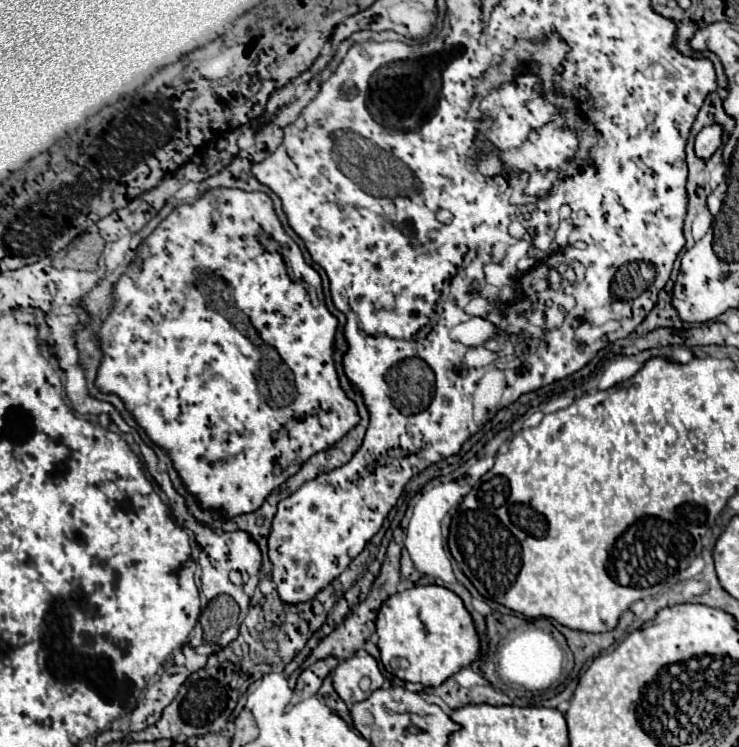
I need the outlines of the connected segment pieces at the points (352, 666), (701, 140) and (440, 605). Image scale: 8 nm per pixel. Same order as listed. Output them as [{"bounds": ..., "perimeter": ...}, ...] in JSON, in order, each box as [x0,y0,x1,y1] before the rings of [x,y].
[{"bounds":[333,655,383,703],"perimeter":[[[371,655],[365,657],[351,657],[341,661],[335,671],[333,671],[333,689],[337,691],[337,695],[347,703],[359,703],[367,699],[367,693],[363,693],[359,689],[359,681],[361,677],[369,677],[371,679],[371,691],[379,689],[383,685],[383,675],[379,671],[377,661]]]},{"bounds":[695,125,723,159],"perimeter":[[[709,125],[707,129],[701,129],[695,137],[695,155],[699,159],[709,159],[721,147],[721,133],[723,129],[719,125]]]},{"bounds":[377,585,481,687],"perimeter":[[[413,585],[401,593],[391,595],[379,609],[377,635],[379,635],[377,647],[381,651],[381,661],[385,665],[385,671],[389,671],[391,675],[403,681],[421,683],[423,687],[439,687],[445,679],[455,675],[459,669],[479,659],[479,651],[481,651],[477,629],[461,597],[439,585]]]}]

